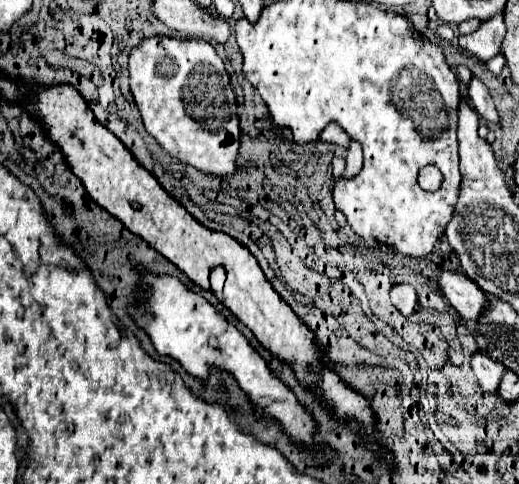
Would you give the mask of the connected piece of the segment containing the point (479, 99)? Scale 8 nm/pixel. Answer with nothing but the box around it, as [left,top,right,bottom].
[469,77,501,125]

